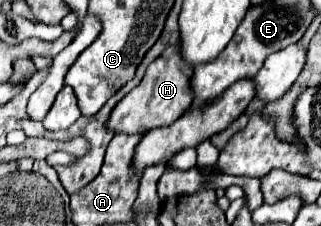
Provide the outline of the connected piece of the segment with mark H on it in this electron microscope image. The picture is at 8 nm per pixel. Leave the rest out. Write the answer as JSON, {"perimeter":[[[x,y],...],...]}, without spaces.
{"perimeter":[[[177,44],[169,46],[157,60],[153,60],[153,64],[149,64],[139,86],[133,88],[127,96],[123,96],[123,100],[111,110],[107,128],[123,134],[143,134],[147,130],[173,124],[179,116],[187,112],[191,104],[191,94],[189,94],[191,74],[193,74],[191,68],[187,68],[181,60],[179,46]]]}

